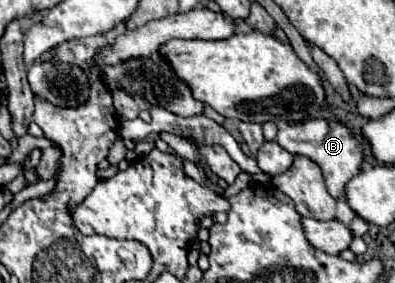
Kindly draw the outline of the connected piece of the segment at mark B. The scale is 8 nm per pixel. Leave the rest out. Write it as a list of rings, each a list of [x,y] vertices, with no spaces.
[[[316,118],[316,120],[306,120],[306,122],[284,126],[278,130],[276,142],[292,154],[302,154],[302,156],[308,156],[314,162],[318,162],[318,166],[324,172],[326,188],[328,188],[330,196],[336,200],[344,198],[348,180],[354,178],[362,170],[364,144],[354,136],[354,132],[344,122],[338,122],[338,120]]]

